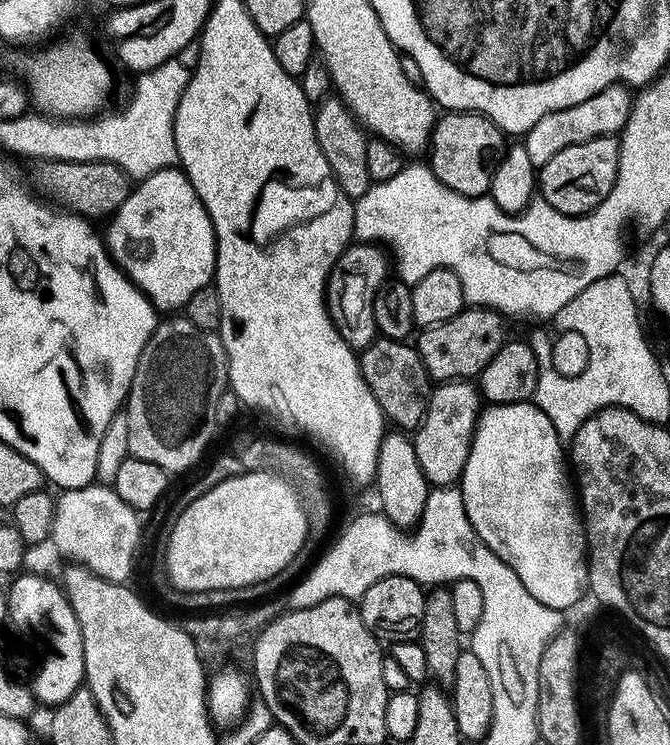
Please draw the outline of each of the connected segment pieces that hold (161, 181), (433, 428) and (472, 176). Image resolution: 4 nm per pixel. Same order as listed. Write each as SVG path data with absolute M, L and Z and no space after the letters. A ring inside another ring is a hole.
M179 167L158 170L139 181L107 224L108 255L157 309L183 309L195 292L213 283L216 231L188 175Z
M466 380L440 382L433 387L428 398L424 420L414 429L411 437L418 466L433 489L455 485L466 466L470 454L476 420L482 411L480 389Z
M448 110L437 119L430 141L432 173L450 190L463 196L485 195L492 187L492 172L502 159L506 143L505 133L488 116L478 112ZM501 151L501 152L500 152Z

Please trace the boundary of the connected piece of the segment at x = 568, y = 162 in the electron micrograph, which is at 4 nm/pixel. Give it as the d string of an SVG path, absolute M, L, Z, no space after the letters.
M603 136L590 142L578 142L578 146L566 146L566 150L558 150L550 162L539 168L539 199L564 216L586 216L610 194L618 178L619 161L620 142L616 136Z

